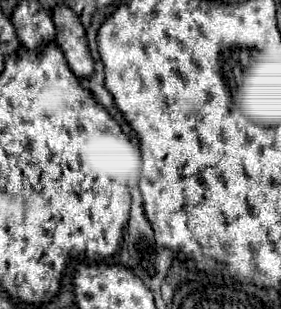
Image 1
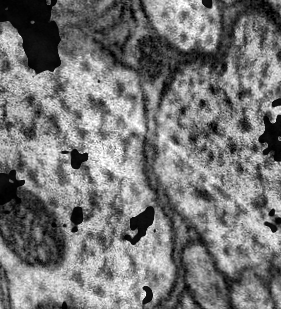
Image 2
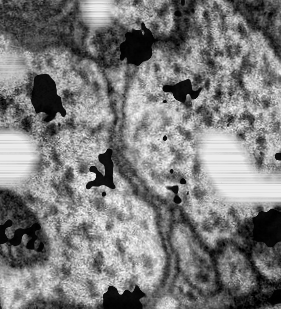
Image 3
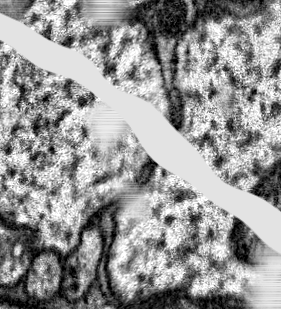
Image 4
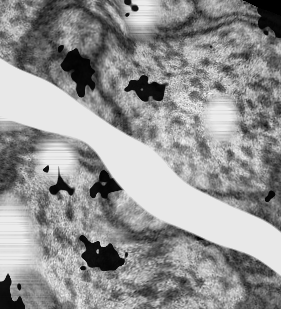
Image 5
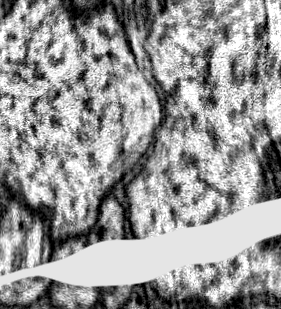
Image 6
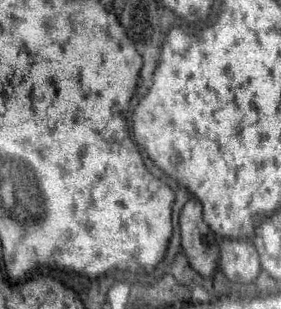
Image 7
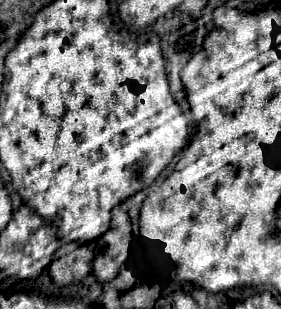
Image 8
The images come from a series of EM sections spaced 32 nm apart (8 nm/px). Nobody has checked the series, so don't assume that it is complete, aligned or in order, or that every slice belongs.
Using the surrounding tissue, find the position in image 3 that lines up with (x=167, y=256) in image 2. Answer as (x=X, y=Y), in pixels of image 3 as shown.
(x=158, y=241)

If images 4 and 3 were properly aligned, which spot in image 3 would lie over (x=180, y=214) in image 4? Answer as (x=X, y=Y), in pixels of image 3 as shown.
(x=97, y=222)

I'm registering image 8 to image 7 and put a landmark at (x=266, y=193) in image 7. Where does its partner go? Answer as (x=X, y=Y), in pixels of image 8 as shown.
(x=47, y=195)

